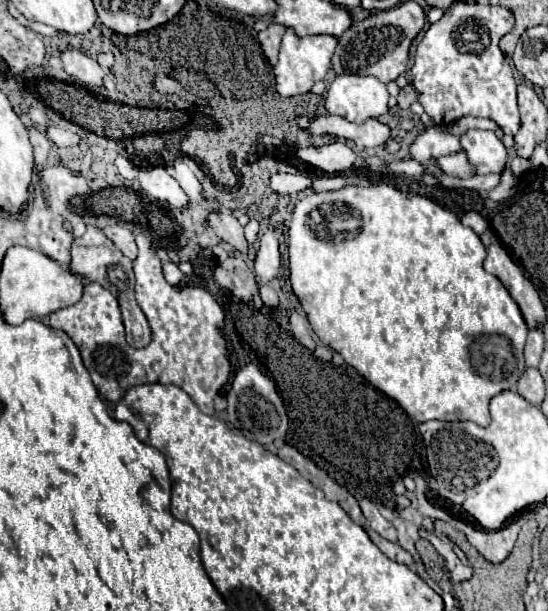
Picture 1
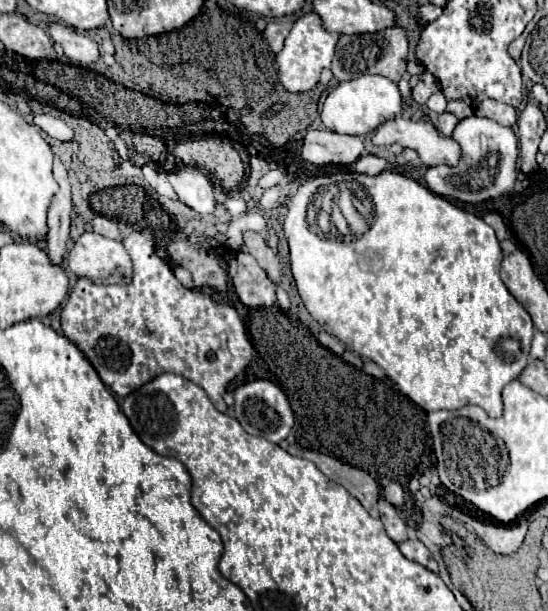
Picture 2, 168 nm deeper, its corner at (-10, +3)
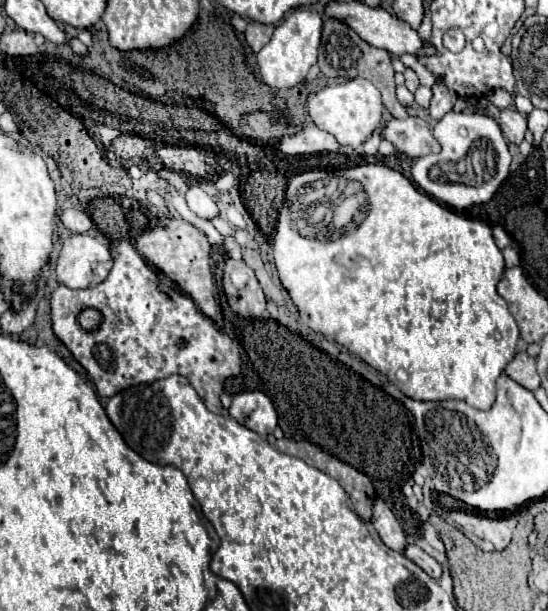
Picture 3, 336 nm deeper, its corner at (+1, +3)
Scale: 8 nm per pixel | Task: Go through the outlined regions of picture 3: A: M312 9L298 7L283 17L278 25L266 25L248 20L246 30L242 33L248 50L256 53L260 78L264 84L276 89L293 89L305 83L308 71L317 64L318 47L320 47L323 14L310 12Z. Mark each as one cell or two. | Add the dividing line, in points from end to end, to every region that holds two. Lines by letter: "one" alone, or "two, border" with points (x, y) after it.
A: two, border (275, 25), (271, 38), (256, 53)

